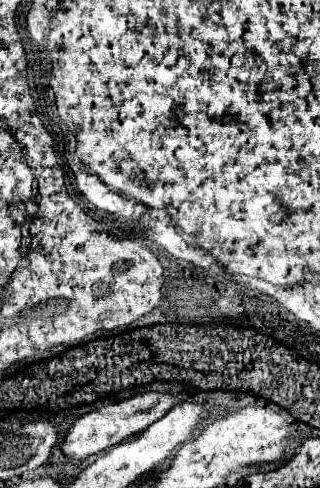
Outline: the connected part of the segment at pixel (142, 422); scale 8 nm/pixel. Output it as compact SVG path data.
M146 391L146 393L138 393L130 399L124 399L120 403L112 403L108 407L90 411L86 415L82 415L80 419L76 419L76 423L70 427L62 451L70 457L78 457L78 459L86 459L88 455L100 453L108 447L114 447L118 443L122 443L124 439L138 435L140 431L144 431L148 425L152 425L154 421L158 421L160 417L164 417L172 407L176 407L180 403L178 395L174 393L162 393L162 391Z

